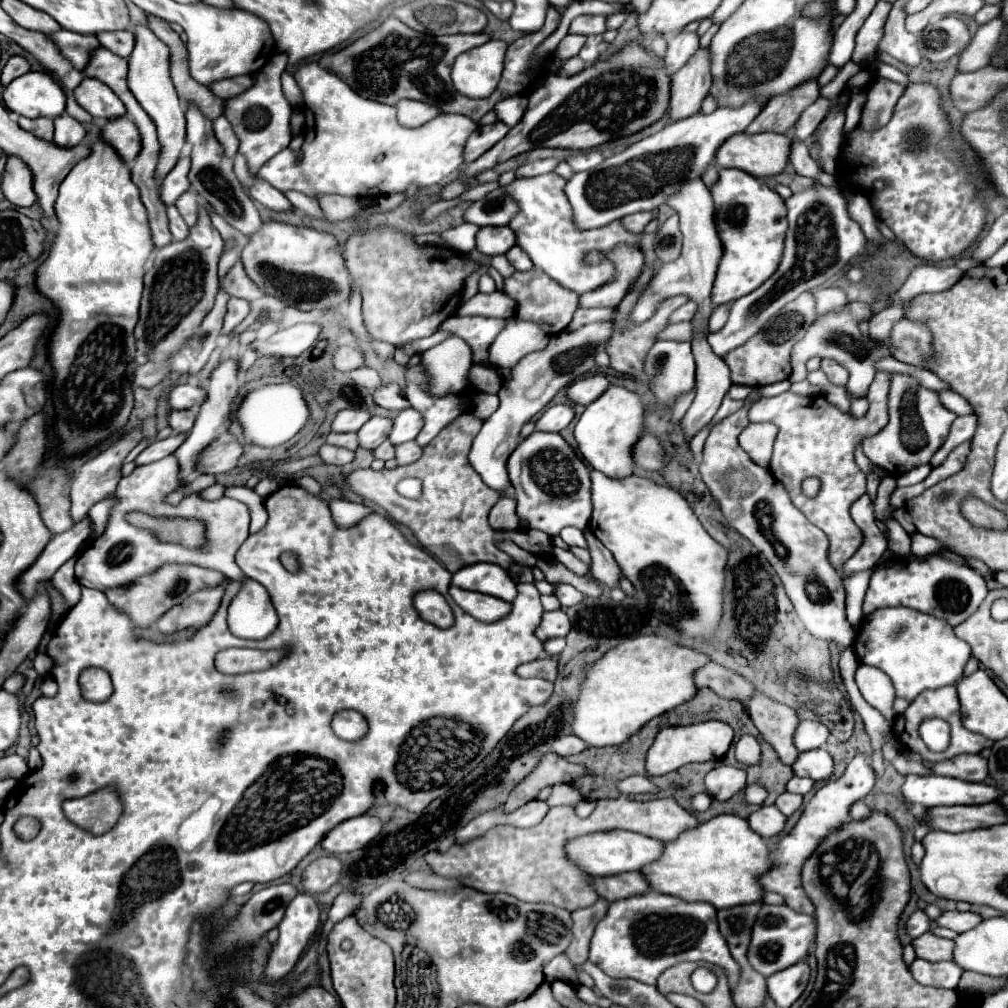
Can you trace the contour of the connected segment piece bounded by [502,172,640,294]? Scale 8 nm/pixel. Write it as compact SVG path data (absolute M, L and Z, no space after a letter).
M550 172L534 178L516 178L512 184L504 186L502 190L518 204L518 214L514 216L514 220L510 220L510 228L516 234L516 244L530 256L536 268L544 270L550 278L554 278L562 286L578 294L584 294L588 290L602 286L614 274L614 266L608 260L600 262L598 266L588 266L584 264L584 254L590 250L608 252L622 242L638 244L640 236L626 232L618 220L604 228L586 230L586 232L578 230L572 224L572 208L566 200L564 184L566 184L564 178Z

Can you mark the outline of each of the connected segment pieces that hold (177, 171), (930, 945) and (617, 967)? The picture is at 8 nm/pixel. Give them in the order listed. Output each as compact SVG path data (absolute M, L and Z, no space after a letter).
M182 156L178 160L178 164L174 166L174 170L164 178L164 184L162 184L162 202L166 206L174 204L190 188L188 170L190 170L190 158Z
M926 932L910 942L914 946L914 952L918 958L930 960L930 962L940 962L940 960L952 960L952 950L954 942L946 938L938 938L932 932Z
M654 890L642 896L628 896L626 900L610 902L606 916L596 924L588 960L608 976L632 978L644 984L656 984L656 978L666 968L682 962L714 964L724 970L730 986L736 984L740 972L740 966L728 952L726 940L718 932L714 906L706 902L684 902Z

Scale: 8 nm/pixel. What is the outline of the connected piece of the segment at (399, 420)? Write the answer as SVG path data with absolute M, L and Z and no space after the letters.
M406 408L394 418L394 426L392 426L392 432L390 432L388 440L394 446L398 446L402 442L408 442L408 440L414 440L418 436L418 432L422 430L422 426L424 426L422 416L414 408Z

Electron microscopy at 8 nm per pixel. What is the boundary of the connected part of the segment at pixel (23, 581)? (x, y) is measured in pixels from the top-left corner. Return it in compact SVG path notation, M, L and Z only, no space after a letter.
M84 518L76 522L70 530L52 536L48 546L38 556L38 560L18 578L18 592L26 600L30 600L36 594L38 582L50 580L54 572L78 552L80 544L90 538L90 532L92 532L92 522L90 518Z

